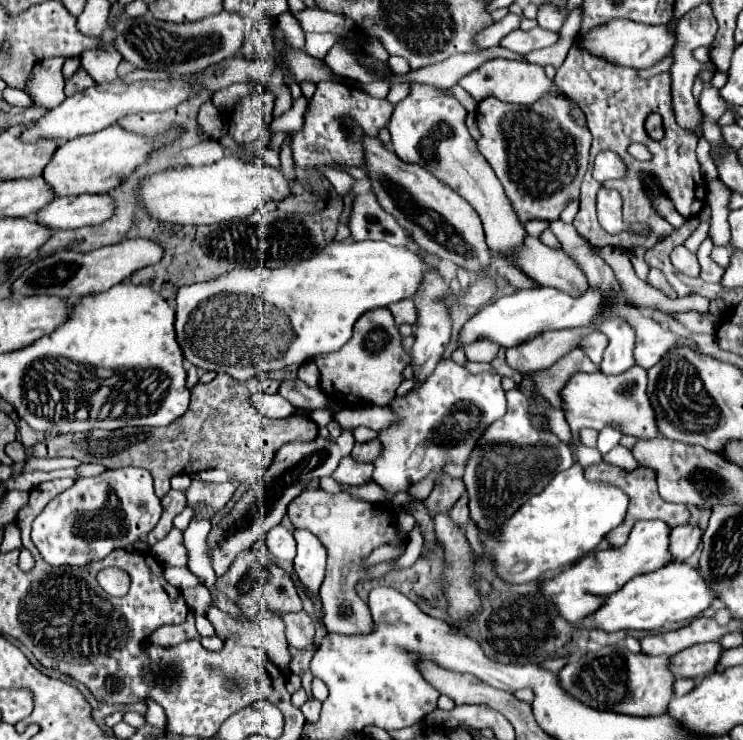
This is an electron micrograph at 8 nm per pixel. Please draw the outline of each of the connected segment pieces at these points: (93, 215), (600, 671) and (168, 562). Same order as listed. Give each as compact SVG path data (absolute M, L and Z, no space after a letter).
M80 194L56 198L48 208L36 214L36 224L52 230L72 230L80 226L94 226L108 220L114 212L112 198L106 194Z
M606 646L566 664L558 672L558 680L564 692L592 708L630 716L660 716L666 714L676 678L668 672L668 656L632 654L628 648Z
M172 528L166 540L160 540L150 548L150 554L156 556L162 566L186 566L186 548L182 544L182 532L178 528Z

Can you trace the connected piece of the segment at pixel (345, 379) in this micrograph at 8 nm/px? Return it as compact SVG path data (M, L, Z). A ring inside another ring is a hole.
M376 308L372 312L366 312L356 320L356 328L348 344L340 348L338 352L320 356L316 360L316 366L320 370L320 388L332 402L344 402L344 404L376 404L376 406L388 406L388 402L396 396L396 388L402 384L402 372L410 364L410 354L402 346L402 336L398 332L398 326L390 314L388 308Z

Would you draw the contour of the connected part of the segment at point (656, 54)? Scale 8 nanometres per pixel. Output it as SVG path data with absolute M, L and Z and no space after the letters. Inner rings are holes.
M612 20L604 24L604 28L598 26L590 30L580 42L592 54L602 56L608 62L630 68L652 68L656 62L672 54L672 48L676 46L676 30L670 30L670 26L646 26L630 20Z

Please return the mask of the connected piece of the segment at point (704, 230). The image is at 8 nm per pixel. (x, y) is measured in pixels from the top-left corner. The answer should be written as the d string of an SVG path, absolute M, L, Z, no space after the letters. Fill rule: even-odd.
M704 222L704 224L684 242L684 246L686 246L690 252L696 252L698 246L700 246L700 242L706 238L706 234L708 234L708 222Z

